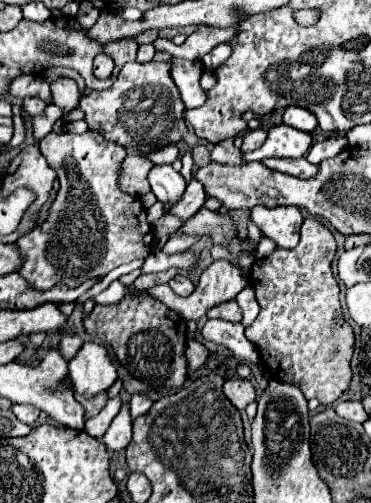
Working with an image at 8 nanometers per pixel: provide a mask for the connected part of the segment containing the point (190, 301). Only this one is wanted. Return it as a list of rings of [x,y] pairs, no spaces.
[[[214,260],[208,268],[204,268],[196,290],[190,296],[186,296],[186,298],[176,296],[168,284],[160,284],[160,286],[148,290],[148,292],[154,298],[158,298],[160,302],[164,302],[168,308],[178,312],[184,320],[198,320],[198,318],[202,318],[206,314],[208,306],[216,306],[220,302],[228,302],[228,300],[236,298],[236,294],[240,290],[244,290],[246,286],[248,286],[248,278],[242,274],[242,270],[238,266],[234,266],[230,260]]]

